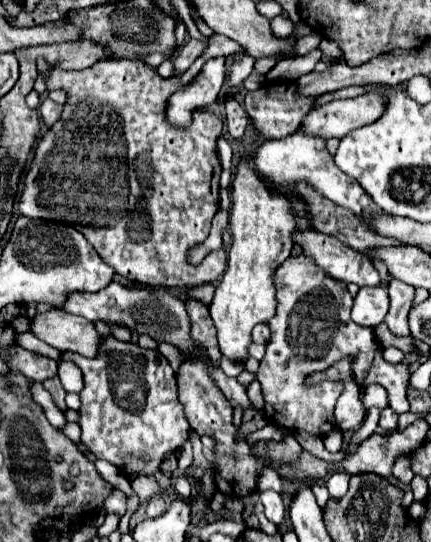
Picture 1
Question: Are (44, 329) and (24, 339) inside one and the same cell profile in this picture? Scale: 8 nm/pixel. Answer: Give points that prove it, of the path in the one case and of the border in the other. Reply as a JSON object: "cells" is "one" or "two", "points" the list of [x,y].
{"cells":"two","points":[[29,331],[36,338],[42,340],[42,342],[46,342],[46,344],[57,348],[63,353]]}

